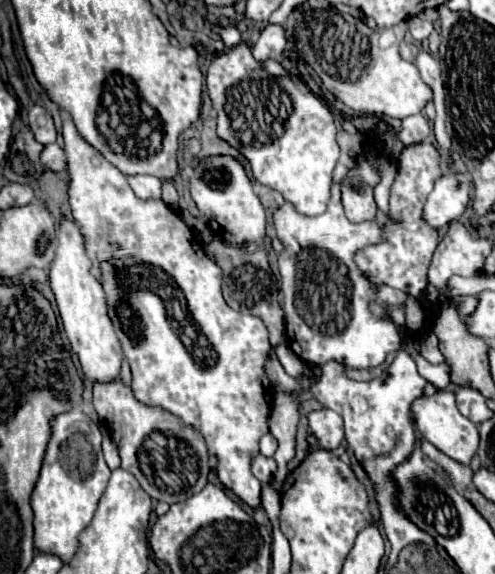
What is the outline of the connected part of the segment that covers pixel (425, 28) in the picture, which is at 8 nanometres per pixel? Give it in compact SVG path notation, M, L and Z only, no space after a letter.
M414 16L414 18L408 20L408 28L410 28L410 34L412 34L416 40L424 40L424 38L428 38L430 32L432 32L432 22Z

